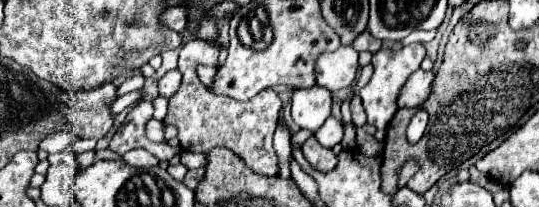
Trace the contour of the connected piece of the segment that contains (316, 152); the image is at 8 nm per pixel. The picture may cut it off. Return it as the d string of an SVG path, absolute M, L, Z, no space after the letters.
M309 137L309 139L303 143L301 151L303 151L305 159L307 159L315 169L319 169L319 171L323 171L323 173L331 171L331 169L337 165L337 155L335 155L331 149L319 145L319 141L317 141L315 137Z

